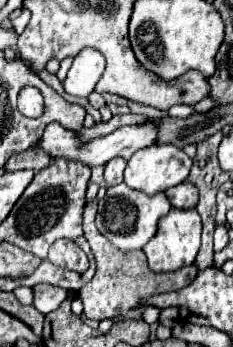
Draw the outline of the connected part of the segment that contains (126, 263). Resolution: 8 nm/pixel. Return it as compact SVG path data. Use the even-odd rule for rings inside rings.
M98 198L90 200L84 208L84 236L90 244L90 250L96 256L96 276L90 280L82 290L80 290L80 300L84 302L84 316L90 320L104 320L104 318L120 318L126 312L140 308L140 298L148 298L152 294L162 294L162 292L172 292L172 290L182 290L186 288L196 276L198 276L198 266L184 266L176 272L164 272L156 274L148 268L146 256L142 250L130 250L130 252L120 252L108 238L104 238L98 228L94 226L94 216L96 216L96 204ZM144 264L144 270L142 270Z

